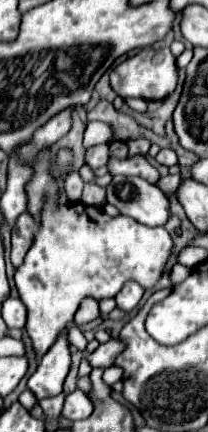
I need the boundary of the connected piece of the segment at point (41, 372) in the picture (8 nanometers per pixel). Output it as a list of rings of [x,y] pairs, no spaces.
[[[61,333],[53,347],[39,359],[39,367],[29,377],[27,387],[35,393],[39,401],[45,397],[59,395],[63,391],[63,381],[69,373],[69,365],[71,365],[69,343],[65,339],[65,333]]]

